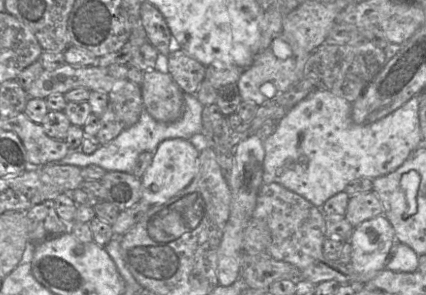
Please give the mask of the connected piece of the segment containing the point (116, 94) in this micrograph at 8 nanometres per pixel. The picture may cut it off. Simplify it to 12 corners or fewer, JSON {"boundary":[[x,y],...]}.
{"boundary":[[128,80],[108,93],[96,135],[111,142],[137,123],[140,85]]}

